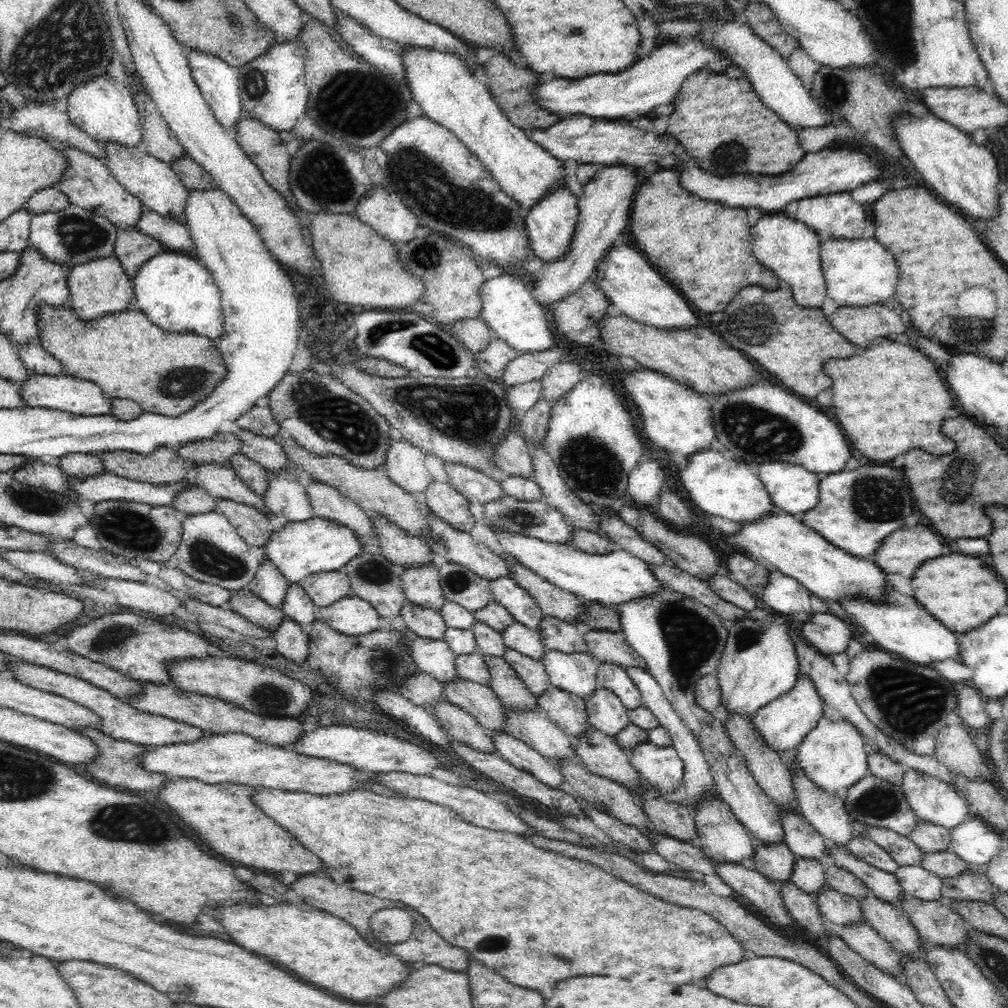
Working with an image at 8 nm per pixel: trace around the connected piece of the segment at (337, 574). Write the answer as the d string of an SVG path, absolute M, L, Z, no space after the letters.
M344 570L312 574L301 581L304 592L319 608L331 606L342 598L353 596L350 579Z

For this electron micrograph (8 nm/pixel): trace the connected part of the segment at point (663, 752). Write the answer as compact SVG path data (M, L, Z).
M640 742L632 750L626 750L626 755L628 755L628 762L636 769L636 772L640 773L640 778L652 788L659 791L673 791L678 786L682 786L684 763L673 746L654 746L649 742Z

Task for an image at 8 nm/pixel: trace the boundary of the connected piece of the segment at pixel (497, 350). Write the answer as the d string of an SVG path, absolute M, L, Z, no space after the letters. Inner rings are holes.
M492 338L490 344L486 346L486 350L482 350L480 354L476 354L474 358L477 360L476 366L488 374L494 380L503 380L504 370L508 366L508 362L516 356L520 356L522 351L514 350L508 343L502 339Z

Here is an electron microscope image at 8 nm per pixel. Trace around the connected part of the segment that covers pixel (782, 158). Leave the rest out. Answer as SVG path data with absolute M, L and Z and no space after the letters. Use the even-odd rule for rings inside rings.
M710 70L699 71L686 78L674 106L676 110L670 116L666 133L672 134L686 148L686 154L692 156L700 168L712 170L718 176L782 174L792 170L805 154L796 140L796 130L770 112L744 78L729 78L724 73Z

